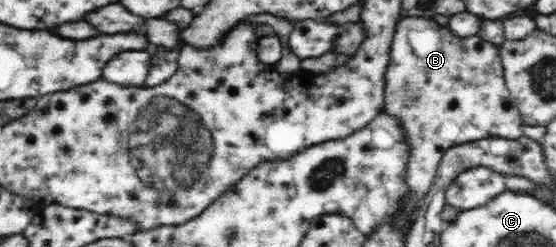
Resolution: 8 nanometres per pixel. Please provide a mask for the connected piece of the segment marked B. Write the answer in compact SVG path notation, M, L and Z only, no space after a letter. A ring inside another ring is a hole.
M401 18L396 27L396 33L393 34L392 47L389 55L391 55L391 63L389 63L388 73L386 75L386 77L388 77L388 81L387 87L385 87L384 106L382 107L382 111L396 117L399 120L400 126L404 129L406 142L410 147L410 156L408 157L408 162L406 163L405 173L403 176L406 186L408 187L408 198L406 199L406 202L402 203L403 207L401 207L401 211L399 211L399 217L396 218L398 219L398 223L404 223L406 227L409 227L409 225L414 224L419 204L423 201L424 195L428 193L431 183L433 183L438 163L441 163L441 157L443 153L445 153L446 148L453 147L454 144L465 143L469 140L487 139L489 137L515 140L518 137L523 136L524 123L522 122L521 114L517 109L513 96L510 94L510 91L506 86L502 61L501 58L498 57L498 45L482 38L480 34L464 38L457 37L456 35L453 35L453 32L451 32L447 25L442 26L438 22L435 22L432 18Z

